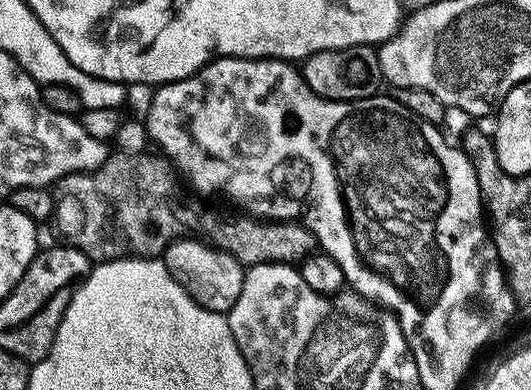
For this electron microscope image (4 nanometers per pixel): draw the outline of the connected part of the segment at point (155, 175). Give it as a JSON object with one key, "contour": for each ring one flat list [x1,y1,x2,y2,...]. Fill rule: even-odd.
{"contour":[[119,151,108,156,98,169,85,173,68,173,58,182,54,224,59,224,60,231,67,236,64,238,91,258,92,262,118,261,129,257,158,258,180,232,178,229,183,217,187,221,194,219,194,211,187,209,183,213,182,203,175,198,176,174,173,172,171,162,162,155,150,157,149,154,150,152,147,151,134,155],[70,213,76,213,79,216,79,222,76,225,70,225,67,222,67,216]]}

